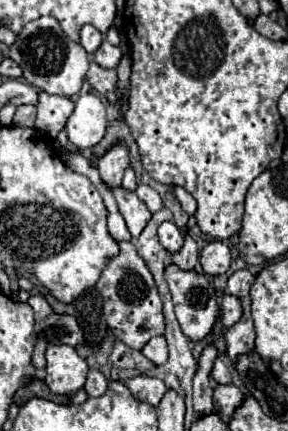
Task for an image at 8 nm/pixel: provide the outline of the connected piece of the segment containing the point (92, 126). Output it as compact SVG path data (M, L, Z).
M80 94L76 108L66 122L68 140L78 148L94 148L106 134L106 108L96 94Z

